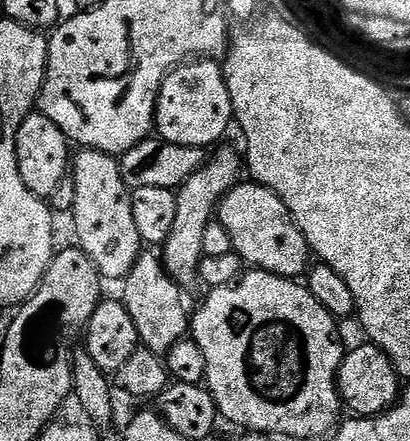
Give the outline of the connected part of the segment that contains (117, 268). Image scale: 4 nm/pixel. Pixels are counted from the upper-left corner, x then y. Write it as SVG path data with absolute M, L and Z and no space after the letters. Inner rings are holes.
M79 148L73 156L73 175L77 198L73 198L69 216L75 219L77 247L90 258L104 281L122 281L145 248L133 219L132 189L121 178L118 159L101 150Z

